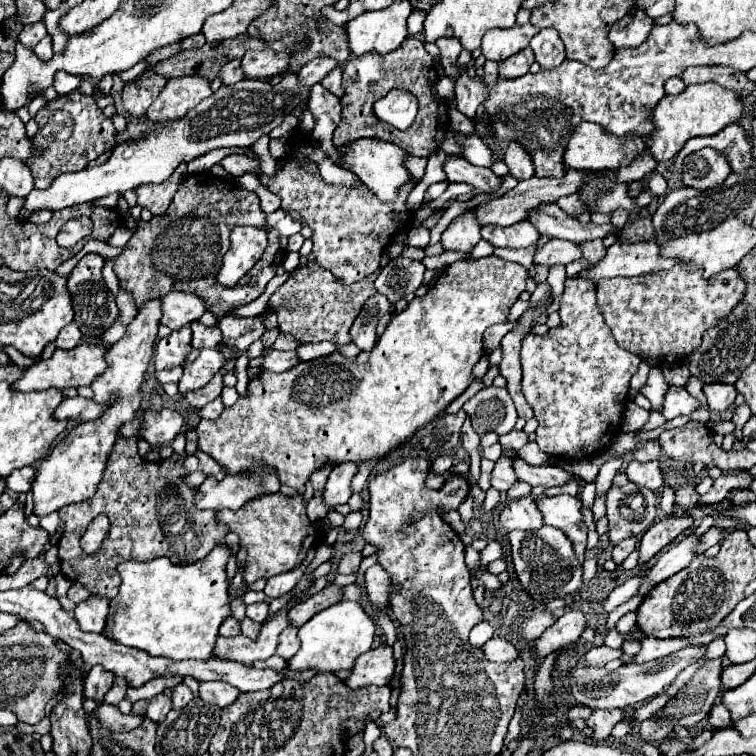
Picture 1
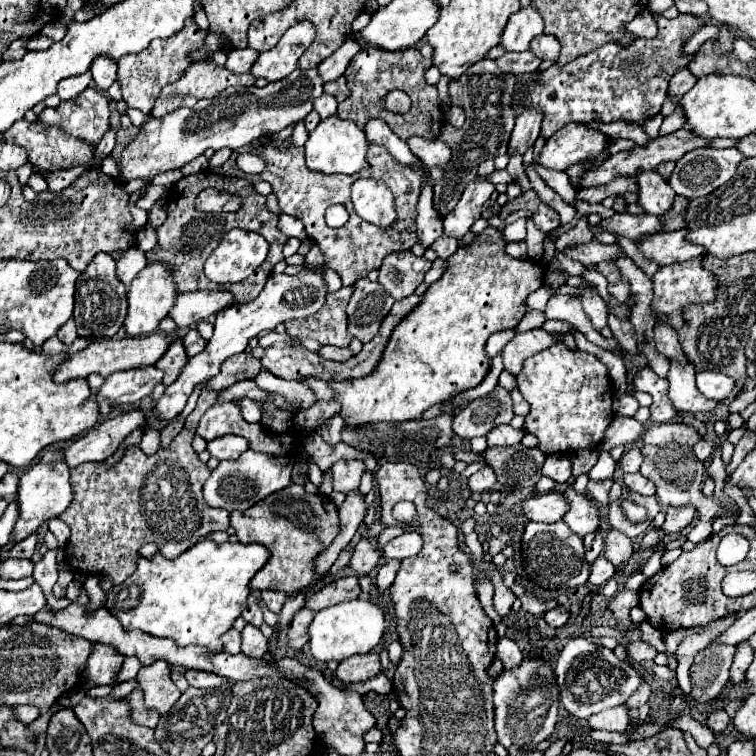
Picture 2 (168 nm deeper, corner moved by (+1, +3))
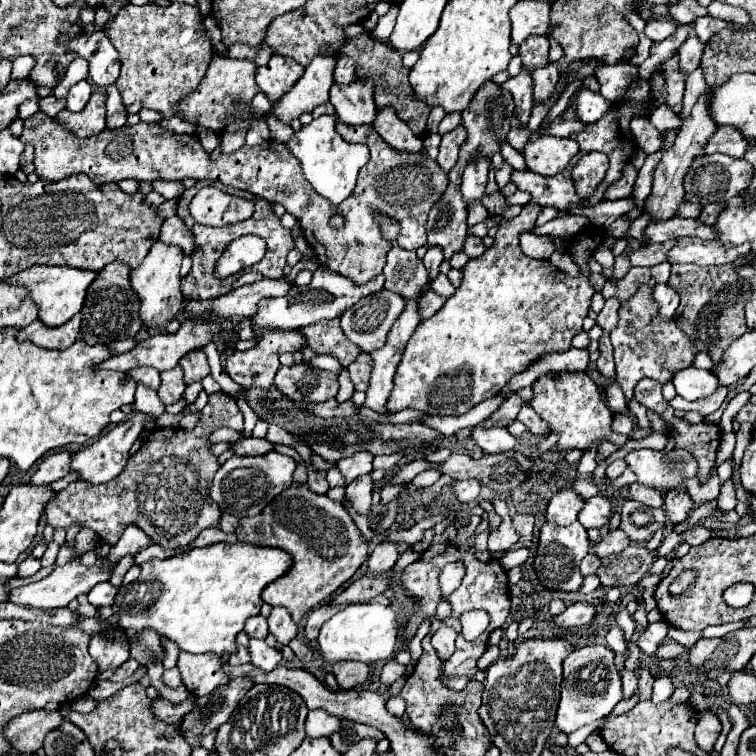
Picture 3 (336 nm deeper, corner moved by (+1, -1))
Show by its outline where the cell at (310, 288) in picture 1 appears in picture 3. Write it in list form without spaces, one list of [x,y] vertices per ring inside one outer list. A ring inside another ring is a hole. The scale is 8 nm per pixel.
[[[338,319],[318,321],[316,325],[308,325],[300,331],[306,335],[312,351],[336,357],[342,367],[348,367],[360,355],[360,349],[342,333]]]

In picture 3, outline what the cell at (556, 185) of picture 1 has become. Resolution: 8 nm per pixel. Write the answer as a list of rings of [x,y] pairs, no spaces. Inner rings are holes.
[[[720,127],[718,133],[704,147],[704,153],[724,153],[734,159],[742,159],[748,143],[750,141],[736,127]]]

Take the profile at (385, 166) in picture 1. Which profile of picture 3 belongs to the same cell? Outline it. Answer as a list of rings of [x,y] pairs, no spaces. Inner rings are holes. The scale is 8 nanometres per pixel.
[[[322,115],[318,119],[312,119],[312,123],[302,125],[300,131],[296,131],[286,145],[300,159],[304,177],[310,181],[316,193],[320,193],[334,205],[342,203],[342,199],[346,199],[354,191],[358,171],[368,161],[368,147],[344,141],[336,133],[336,123],[332,115]]]

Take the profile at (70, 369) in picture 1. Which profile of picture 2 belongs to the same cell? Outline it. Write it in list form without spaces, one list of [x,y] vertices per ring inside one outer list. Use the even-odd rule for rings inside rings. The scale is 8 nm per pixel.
[[[154,333],[154,335],[138,337],[138,339],[102,339],[102,341],[92,341],[86,349],[66,355],[66,361],[58,365],[58,369],[54,371],[52,379],[56,383],[66,383],[66,381],[72,381],[72,379],[86,379],[92,373],[98,373],[98,375],[102,375],[106,379],[114,371],[126,371],[126,369],[134,369],[134,367],[154,365],[164,355],[168,345],[170,345],[170,339],[166,335],[162,335],[162,333]]]

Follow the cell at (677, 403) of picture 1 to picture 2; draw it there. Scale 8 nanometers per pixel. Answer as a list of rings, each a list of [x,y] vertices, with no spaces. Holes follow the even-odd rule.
[[[670,363],[670,371],[668,371],[668,383],[670,383],[670,391],[668,397],[674,403],[676,411],[690,411],[690,413],[698,413],[698,411],[712,411],[716,407],[716,401],[706,399],[696,383],[694,383],[694,367],[692,363],[688,363],[686,367],[678,365],[678,363]]]

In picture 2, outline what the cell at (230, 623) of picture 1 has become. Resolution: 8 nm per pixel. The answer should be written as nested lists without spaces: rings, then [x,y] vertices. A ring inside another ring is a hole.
[[[234,627],[230,631],[226,631],[226,635],[222,635],[222,645],[224,651],[228,653],[240,653],[240,631],[236,631]]]

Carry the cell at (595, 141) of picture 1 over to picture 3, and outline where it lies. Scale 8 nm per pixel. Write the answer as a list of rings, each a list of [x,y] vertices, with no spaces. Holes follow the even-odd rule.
[[[538,137],[532,143],[526,143],[522,155],[526,163],[530,161],[530,171],[542,175],[556,175],[566,169],[570,159],[578,153],[578,143],[574,139],[558,137]]]

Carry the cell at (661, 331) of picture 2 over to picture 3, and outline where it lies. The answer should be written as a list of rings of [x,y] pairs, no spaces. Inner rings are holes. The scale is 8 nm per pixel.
[[[656,285],[654,287],[654,299],[660,303],[660,313],[666,317],[672,317],[678,307],[678,293],[670,285]]]

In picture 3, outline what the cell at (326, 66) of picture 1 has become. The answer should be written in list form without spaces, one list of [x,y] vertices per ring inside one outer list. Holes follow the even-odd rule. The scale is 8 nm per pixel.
[[[346,55],[338,57],[336,69],[334,69],[334,79],[336,79],[336,83],[352,83],[352,81],[356,81],[358,75],[356,75],[354,59],[350,59]]]

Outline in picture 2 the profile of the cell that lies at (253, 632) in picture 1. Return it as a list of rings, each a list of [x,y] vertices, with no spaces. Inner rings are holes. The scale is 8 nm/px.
[[[246,625],[242,629],[242,653],[254,659],[260,659],[268,651],[268,639],[260,633],[258,627]]]

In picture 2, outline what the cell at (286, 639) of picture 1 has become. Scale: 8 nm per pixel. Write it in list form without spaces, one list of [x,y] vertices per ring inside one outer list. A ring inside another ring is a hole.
[[[302,609],[288,627],[288,645],[292,649],[302,649],[302,645],[309,641],[308,625],[313,620],[315,612]]]

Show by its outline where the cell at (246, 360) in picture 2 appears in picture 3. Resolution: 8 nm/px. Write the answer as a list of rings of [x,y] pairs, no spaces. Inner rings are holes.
[[[266,331],[262,335],[260,343],[254,349],[228,355],[226,371],[238,385],[242,385],[246,389],[248,387],[272,387],[274,385],[274,375],[278,371],[280,351],[288,349],[288,353],[294,353],[294,351],[302,351],[306,345],[308,345],[308,341],[300,331]]]

